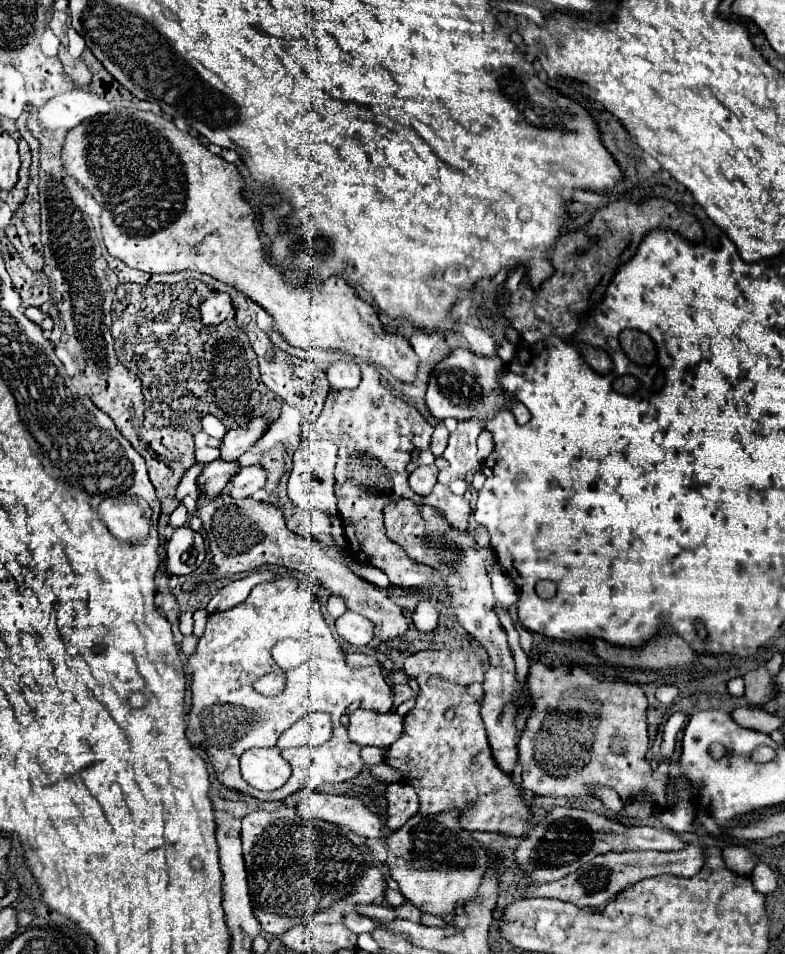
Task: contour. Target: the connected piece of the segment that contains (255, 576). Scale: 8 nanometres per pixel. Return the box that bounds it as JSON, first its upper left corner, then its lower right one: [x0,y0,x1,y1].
[207,570,281,614]

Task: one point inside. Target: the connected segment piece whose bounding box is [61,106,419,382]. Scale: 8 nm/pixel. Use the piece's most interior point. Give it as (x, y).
(189, 215)

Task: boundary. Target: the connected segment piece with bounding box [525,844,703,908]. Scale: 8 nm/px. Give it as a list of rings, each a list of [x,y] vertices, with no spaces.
[[[685,846],[677,852],[657,852],[657,850],[637,850],[637,852],[607,852],[595,856],[591,862],[583,864],[577,872],[549,884],[529,886],[525,896],[543,896],[543,898],[557,898],[563,902],[573,902],[579,908],[599,908],[609,898],[615,898],[621,890],[631,886],[637,880],[659,876],[659,874],[673,874],[681,878],[695,876],[703,866],[701,846]]]

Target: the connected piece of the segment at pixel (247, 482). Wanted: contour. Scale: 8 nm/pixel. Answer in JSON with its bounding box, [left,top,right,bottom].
[231,466,267,498]

